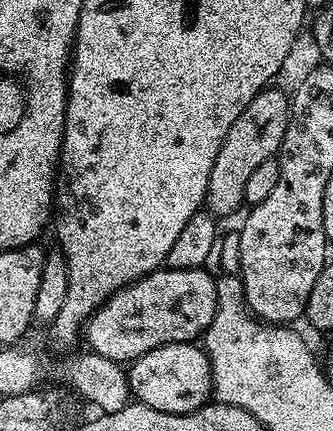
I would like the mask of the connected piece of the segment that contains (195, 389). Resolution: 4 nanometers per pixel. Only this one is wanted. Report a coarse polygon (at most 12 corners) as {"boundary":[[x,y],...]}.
{"boundary":[[200,344],[155,347],[128,366],[140,404],[175,415],[210,404]]}

